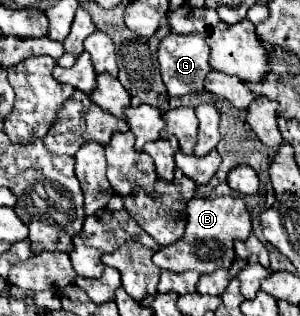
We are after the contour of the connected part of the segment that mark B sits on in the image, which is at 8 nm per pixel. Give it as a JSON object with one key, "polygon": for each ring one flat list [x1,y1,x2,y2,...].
{"polygon":[[195,196,187,204,187,224,185,234,175,244,163,246,157,254,153,254,153,264,161,270,171,272,185,272,195,270,199,274,211,274,219,268,229,268,235,252,233,240,247,240,251,234,251,216,243,198,239,196,217,196,217,198,203,198]]}

